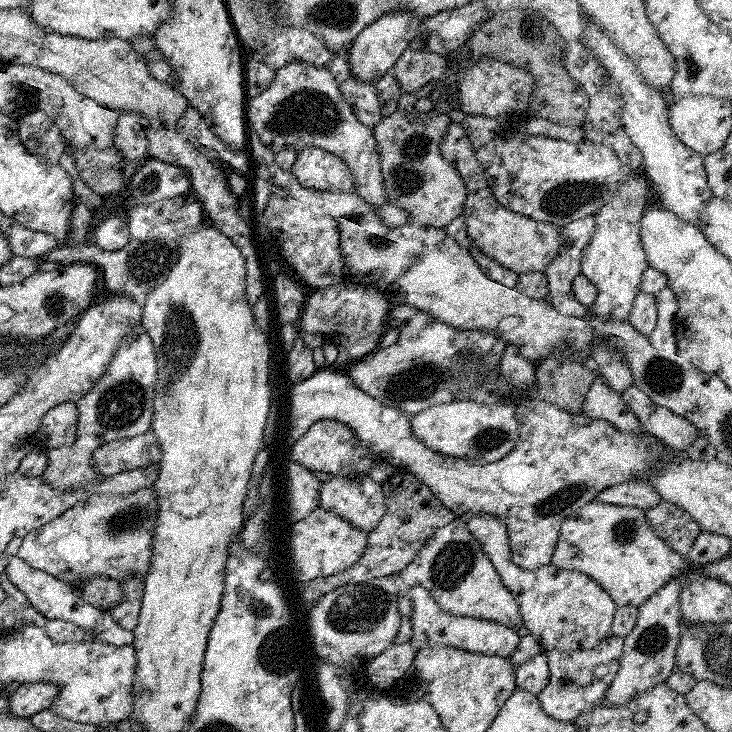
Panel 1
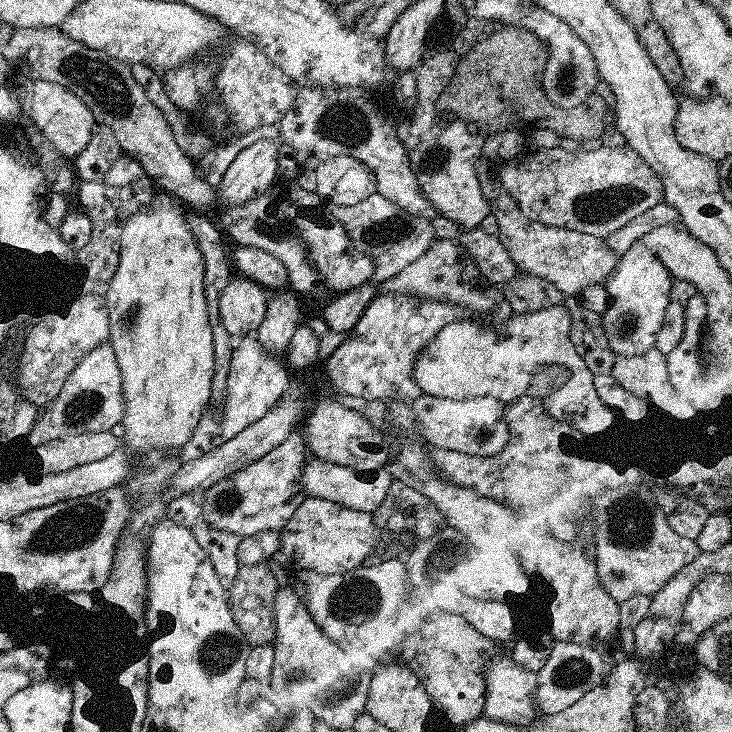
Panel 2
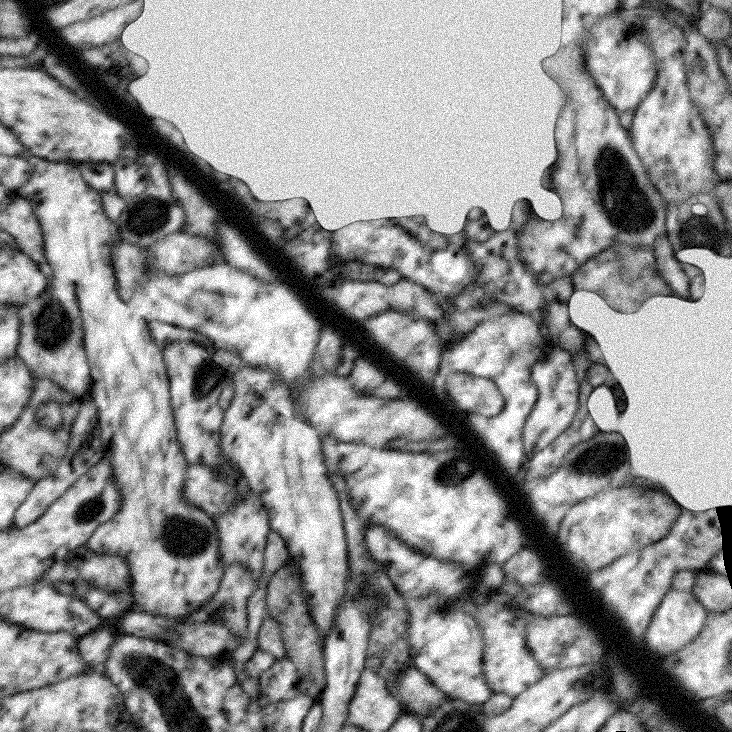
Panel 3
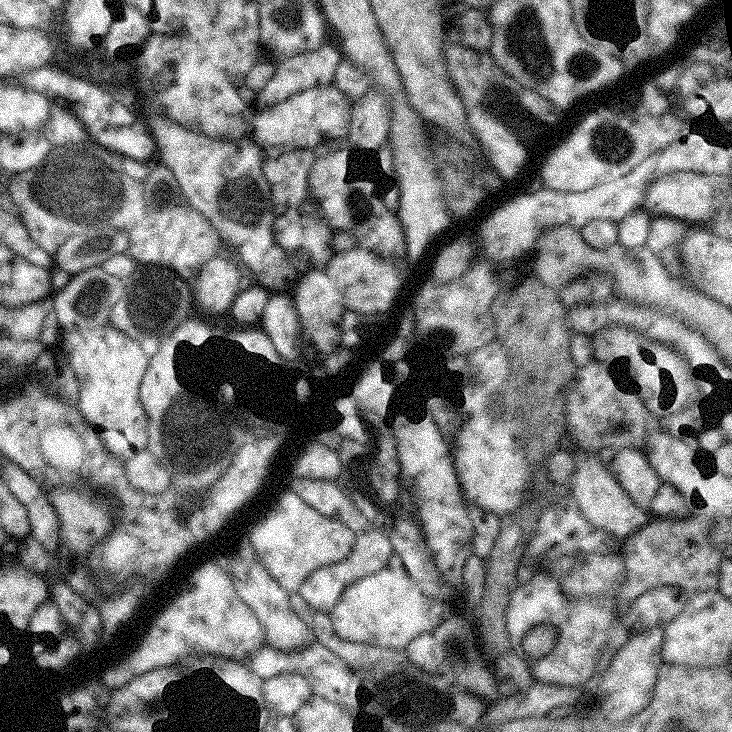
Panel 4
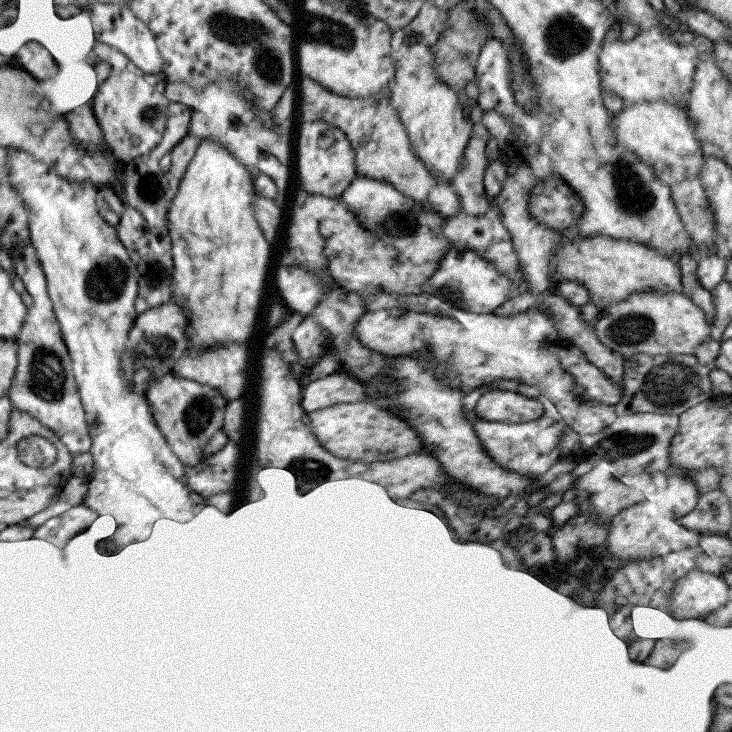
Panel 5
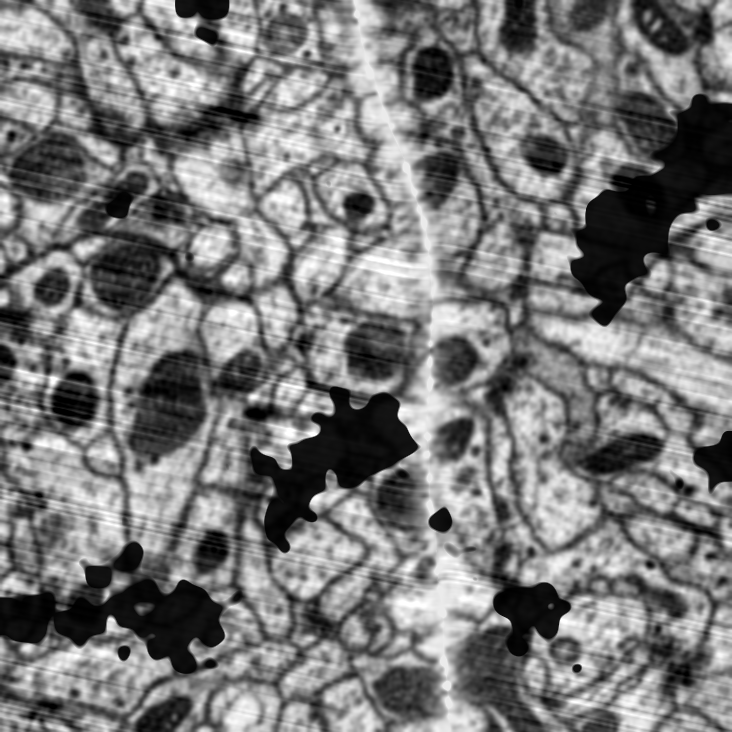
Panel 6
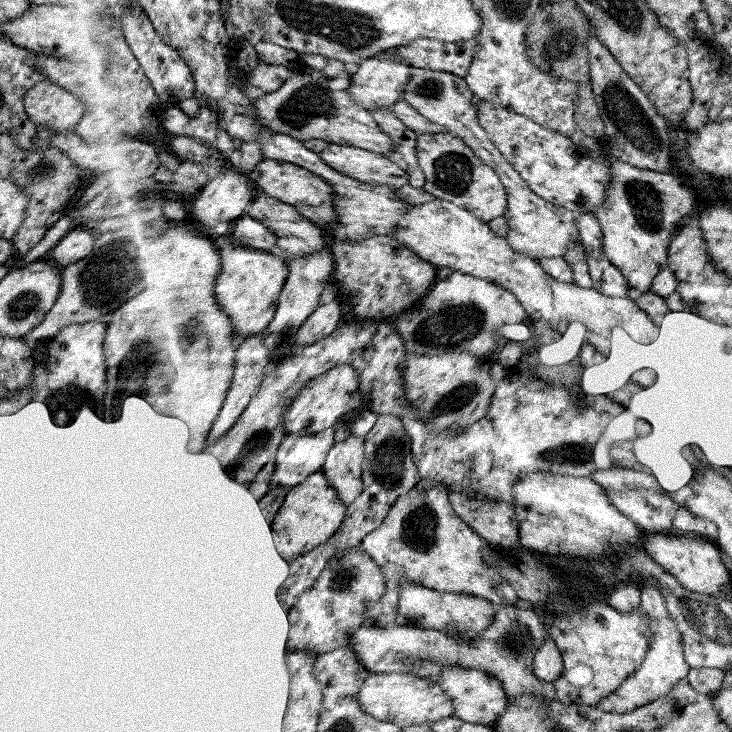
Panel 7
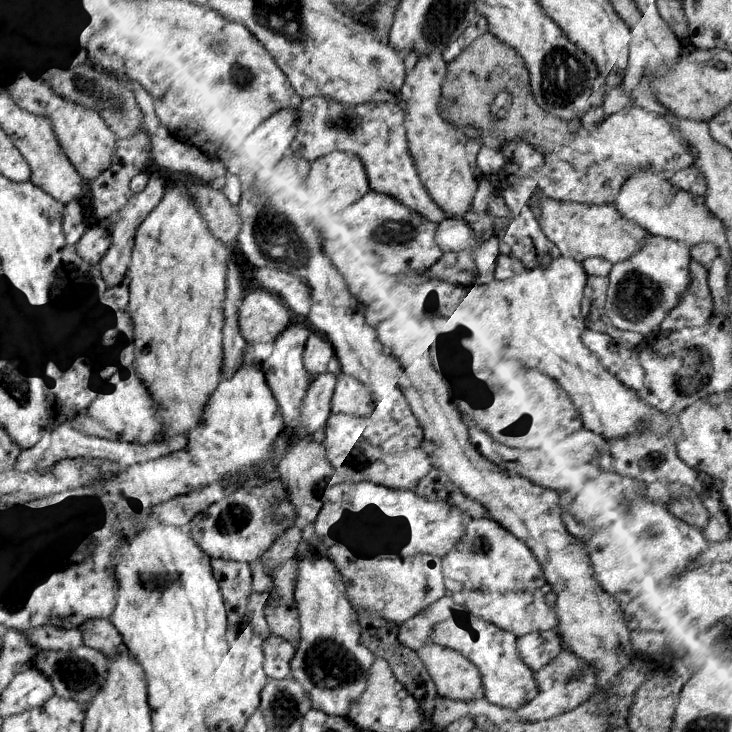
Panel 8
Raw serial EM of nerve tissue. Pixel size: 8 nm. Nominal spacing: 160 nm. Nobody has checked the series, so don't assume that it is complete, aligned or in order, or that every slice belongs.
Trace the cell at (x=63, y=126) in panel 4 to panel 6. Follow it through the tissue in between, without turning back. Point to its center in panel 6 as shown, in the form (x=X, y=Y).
(x=75, y=112)

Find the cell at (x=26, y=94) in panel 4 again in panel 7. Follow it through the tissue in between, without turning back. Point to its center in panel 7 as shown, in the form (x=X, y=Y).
(x=53, y=109)

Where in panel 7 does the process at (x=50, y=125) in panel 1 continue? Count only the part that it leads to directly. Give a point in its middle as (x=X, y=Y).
(x=54, y=185)

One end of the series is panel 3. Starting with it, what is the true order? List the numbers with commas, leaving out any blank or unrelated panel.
3, 5, 8, 2, 1, 7, 6, 4

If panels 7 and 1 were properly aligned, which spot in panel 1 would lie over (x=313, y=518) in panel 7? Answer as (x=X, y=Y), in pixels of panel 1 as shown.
(x=316, y=557)

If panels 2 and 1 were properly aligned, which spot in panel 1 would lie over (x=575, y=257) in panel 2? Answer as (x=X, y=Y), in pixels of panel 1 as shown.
(x=554, y=246)

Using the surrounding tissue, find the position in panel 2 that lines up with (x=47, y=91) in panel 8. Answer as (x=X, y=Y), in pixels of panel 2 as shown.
(x=40, y=70)

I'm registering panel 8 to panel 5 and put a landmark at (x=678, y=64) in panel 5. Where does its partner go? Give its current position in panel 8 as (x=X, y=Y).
(x=694, y=71)

